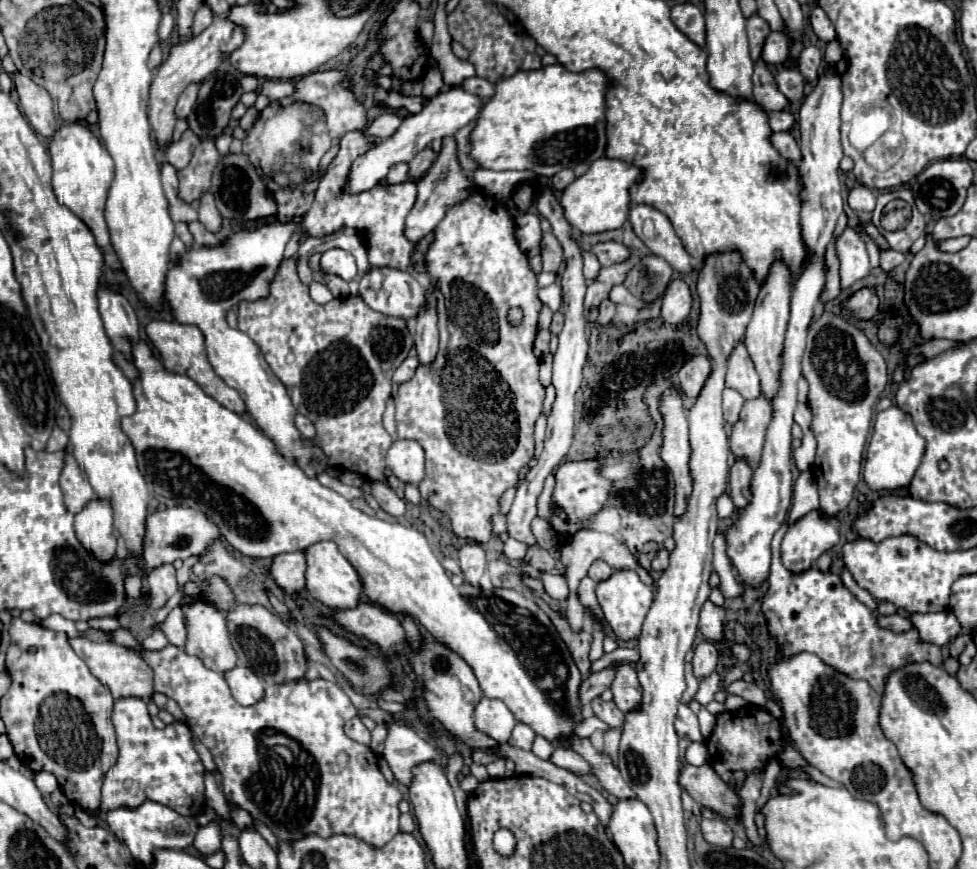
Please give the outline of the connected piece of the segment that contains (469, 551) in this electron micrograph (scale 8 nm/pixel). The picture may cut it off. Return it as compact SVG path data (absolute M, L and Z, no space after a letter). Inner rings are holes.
M466 543L460 549L460 567L470 585L478 585L482 573L486 571L486 553L478 543Z

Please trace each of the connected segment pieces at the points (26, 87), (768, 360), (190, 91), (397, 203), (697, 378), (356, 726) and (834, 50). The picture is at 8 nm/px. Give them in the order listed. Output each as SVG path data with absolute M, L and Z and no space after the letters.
M6 57L2 62L2 67L14 77L16 83L16 91L18 91L18 103L20 103L20 111L28 117L30 125L34 127L34 131L42 137L52 137L56 131L56 115L52 111L52 99L48 95L48 91L44 91L42 87L38 87L34 81L30 81L28 77L24 77L22 73L16 71L14 63L10 57Z
M774 263L770 269L770 275L766 283L760 289L760 295L756 299L752 321L746 329L744 345L756 365L756 371L760 375L762 393L772 405L778 389L780 389L780 371L782 371L782 351L784 351L784 333L788 327L788 315L790 315L790 271L784 267L784 263Z
M192 83L184 89L184 93L180 95L178 99L178 105L176 105L176 119L186 119L188 113L192 111L194 103L196 103L196 95L198 95L198 85Z
M362 131L346 133L340 139L340 151L334 157L334 161L330 163L328 171L324 173L324 177L316 189L316 197L304 219L304 227L306 227L308 235L312 235L312 237L332 235L342 225L352 227L352 229L360 231L360 235L364 239L371 267L389 266L396 267L396 269L410 269L412 255L416 251L416 243L412 243L404 237L404 221L416 201L416 183L414 181L404 181L398 185L378 183L370 191L362 191L356 195L344 191L354 159L364 155L370 147L372 147L372 143L368 141L368 135Z
M696 355L696 359L690 359L680 369L678 381L680 381L680 387L684 389L684 393L690 399L696 399L700 395L706 379L710 377L710 371L712 371L712 363L704 355Z
M354 717L346 723L346 735L356 739L358 743L364 743L364 745L370 745L370 739L372 739L372 733L364 727L364 723L360 721L360 717Z
M838 39L830 41L830 43L826 45L826 51L824 51L824 61L826 61L826 63L832 63L832 67L836 67L836 63L838 63L842 57L844 57L844 49L842 49L840 41L838 41Z

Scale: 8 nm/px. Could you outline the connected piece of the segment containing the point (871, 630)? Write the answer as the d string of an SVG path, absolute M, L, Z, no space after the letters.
M802 471L792 487L792 509L788 515L788 525L782 525L772 541L772 567L768 577L768 591L762 599L762 613L768 623L770 637L778 643L784 659L790 659L798 653L814 653L826 665L844 673L852 679L864 679L874 691L884 693L888 675L896 669L902 669L908 663L932 663L942 665L940 647L924 643L918 637L916 629L904 633L892 633L876 627L878 615L874 615L864 603L860 603L844 585L842 579L834 573L824 571L802 571L792 573L782 565L780 543L788 527L804 517L808 511L820 509L818 503L818 485L810 471Z

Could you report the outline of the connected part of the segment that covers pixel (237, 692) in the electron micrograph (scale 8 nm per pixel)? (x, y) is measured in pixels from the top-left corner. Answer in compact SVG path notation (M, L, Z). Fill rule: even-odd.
M236 667L228 673L224 673L234 699L244 705L250 707L254 703L258 703L260 699L264 699L264 681L260 677L256 677L252 671L244 669L244 667Z

